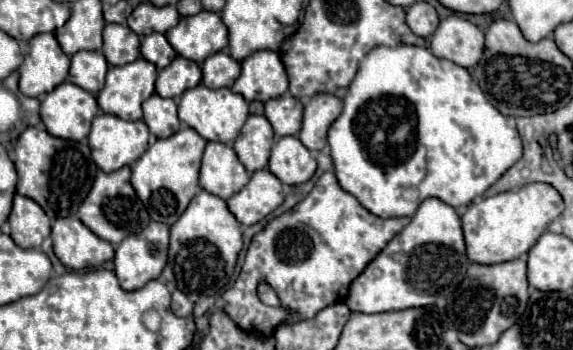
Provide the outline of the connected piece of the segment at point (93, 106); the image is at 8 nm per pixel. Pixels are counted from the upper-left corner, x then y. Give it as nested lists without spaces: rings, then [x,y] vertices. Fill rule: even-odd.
[[[62,83],[42,99],[40,117],[50,135],[82,141],[98,113],[96,97],[74,83]]]

